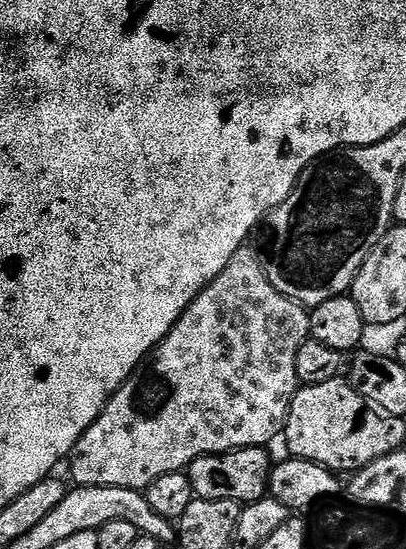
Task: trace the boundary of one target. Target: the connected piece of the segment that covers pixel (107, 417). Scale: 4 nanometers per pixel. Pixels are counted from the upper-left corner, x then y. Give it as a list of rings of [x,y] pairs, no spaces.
[[[245,245],[230,257],[226,269],[214,277],[212,284],[189,305],[182,313],[182,317],[172,326],[170,333],[152,350],[150,358],[141,363],[128,380],[121,385],[108,399],[100,416],[82,433],[78,445],[74,445],[70,456],[72,463],[72,483],[78,487],[117,486],[143,492],[158,477],[166,477],[166,473],[184,471],[198,457],[203,455],[220,455],[224,451],[237,451],[243,447],[267,448],[268,443],[279,440],[284,434],[284,427],[288,424],[290,405],[296,392],[302,384],[298,377],[298,349],[310,337],[308,333],[309,312],[301,304],[286,298],[274,285],[270,285],[270,277],[256,260],[256,252],[251,246]]]

